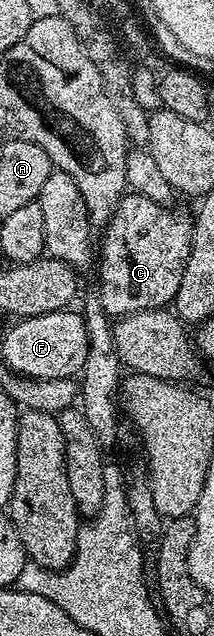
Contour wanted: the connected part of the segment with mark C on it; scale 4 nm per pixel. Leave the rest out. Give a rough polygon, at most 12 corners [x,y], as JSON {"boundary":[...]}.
{"boundary":[[129,191],[105,226],[110,318],[176,298],[193,227]]}

